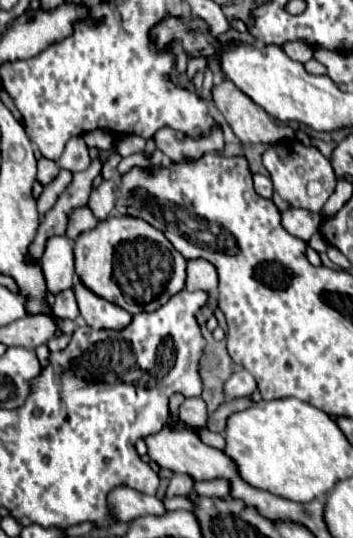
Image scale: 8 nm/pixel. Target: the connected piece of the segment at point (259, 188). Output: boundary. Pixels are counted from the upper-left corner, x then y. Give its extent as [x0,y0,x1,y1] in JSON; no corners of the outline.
[253,175,273,199]

